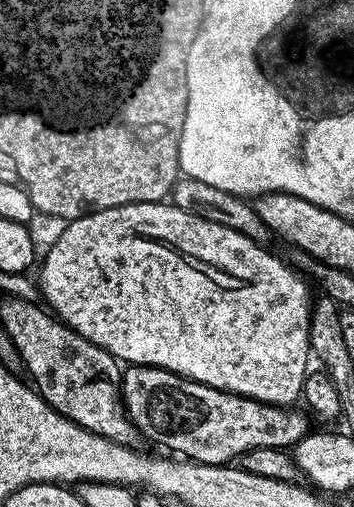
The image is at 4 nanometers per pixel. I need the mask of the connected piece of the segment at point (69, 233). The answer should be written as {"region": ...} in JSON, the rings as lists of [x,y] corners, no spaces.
{"region":[[[136,202],[119,208],[97,210],[93,214],[84,214],[81,218],[72,219],[68,223],[53,248],[39,262],[39,294],[44,305],[56,314],[66,326],[69,326],[79,336],[91,340],[99,348],[103,348],[118,363],[135,366],[158,366],[181,374],[185,378],[194,378],[197,382],[207,384],[211,388],[226,390],[239,396],[254,398],[272,406],[292,407],[293,402],[302,397],[302,390],[310,369],[309,358],[309,318],[311,295],[305,287],[306,279],[282,259],[268,254],[264,245],[252,242],[247,236],[227,228],[223,224],[215,224],[195,216],[191,212],[183,212],[179,207],[164,202]]]}

